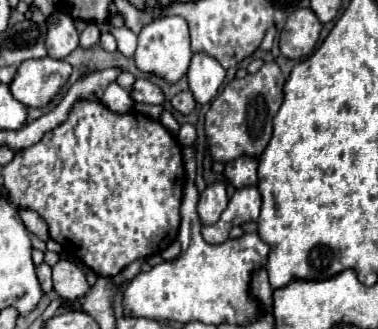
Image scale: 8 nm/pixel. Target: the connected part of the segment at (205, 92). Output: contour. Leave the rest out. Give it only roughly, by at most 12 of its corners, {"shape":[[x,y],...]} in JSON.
{"shape":[[193,54],[187,80],[195,102],[221,90],[225,68],[207,54]]}

